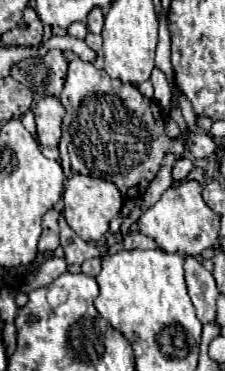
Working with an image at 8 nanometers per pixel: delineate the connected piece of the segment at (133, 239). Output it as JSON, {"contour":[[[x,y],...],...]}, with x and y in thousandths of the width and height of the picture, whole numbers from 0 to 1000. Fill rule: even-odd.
{"contour":[[[591,620],[547,642],[547,674],[600,674],[600,668],[636,668],[636,674],[644,668],[698,668],[698,658],[671,642]]]}

